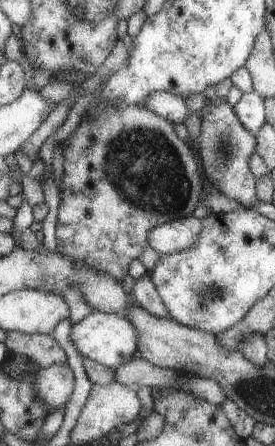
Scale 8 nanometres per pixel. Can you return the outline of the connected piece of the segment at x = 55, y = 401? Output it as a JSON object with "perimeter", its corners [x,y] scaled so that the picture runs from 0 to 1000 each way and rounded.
{"perimeter":[[[247,814],[189,823],[145,821],[131,836],[131,868],[156,904],[182,913],[182,928],[233,913],[276,872],[276,836]]]}

